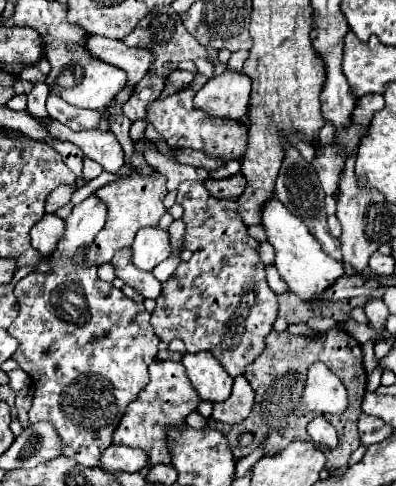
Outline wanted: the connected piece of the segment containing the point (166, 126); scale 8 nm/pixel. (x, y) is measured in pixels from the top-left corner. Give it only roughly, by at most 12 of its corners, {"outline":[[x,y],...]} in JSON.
{"outline":[[192,91],[148,105],[148,121],[176,147],[224,161],[246,151],[240,121],[206,117]]}

